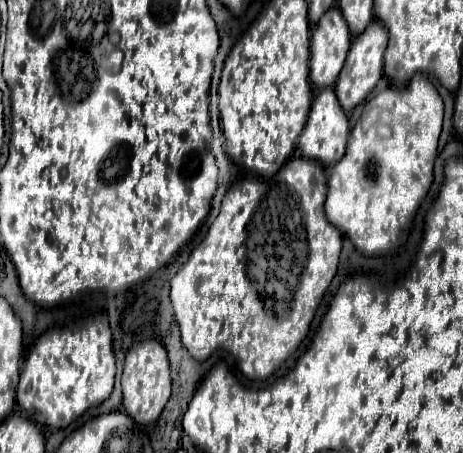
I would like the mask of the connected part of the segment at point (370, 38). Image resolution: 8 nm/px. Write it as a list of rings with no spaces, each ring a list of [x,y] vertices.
[[[371,23],[361,35],[357,35],[351,43],[347,61],[341,69],[341,75],[335,83],[335,95],[341,103],[341,107],[345,109],[345,113],[353,111],[359,103],[363,103],[367,99],[367,95],[375,89],[377,81],[383,75],[383,53],[385,53],[385,43],[387,43],[387,35],[385,29],[381,27],[381,23]]]

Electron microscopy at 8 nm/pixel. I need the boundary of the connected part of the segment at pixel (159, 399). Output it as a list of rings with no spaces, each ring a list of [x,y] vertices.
[[[149,339],[149,343],[137,343],[127,351],[121,387],[123,387],[123,409],[137,425],[149,425],[159,419],[171,395],[171,375],[167,351],[161,347],[161,343],[157,343],[157,339]]]

